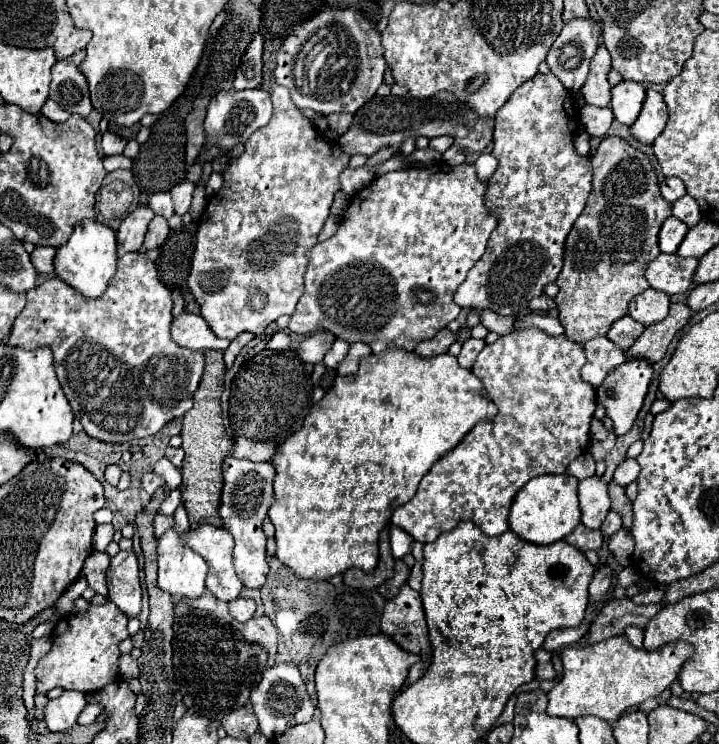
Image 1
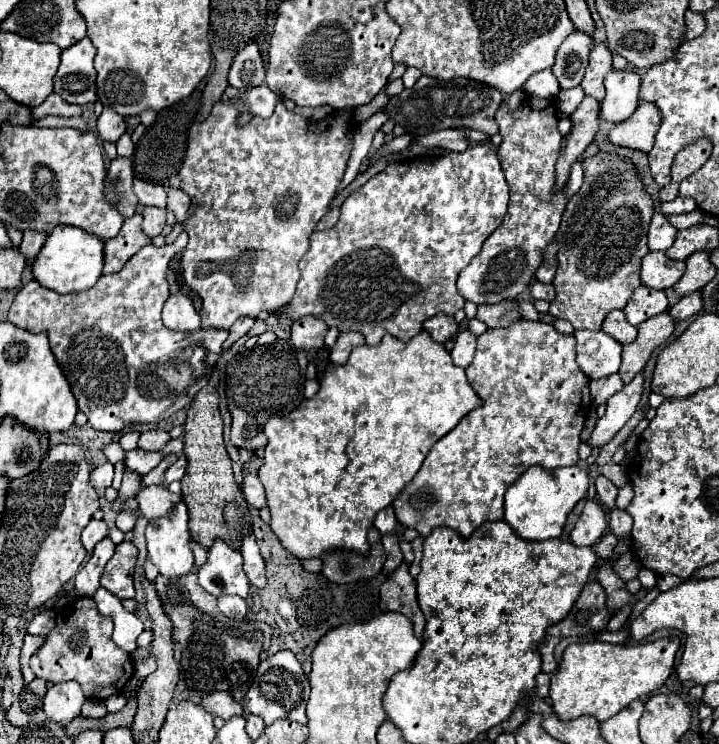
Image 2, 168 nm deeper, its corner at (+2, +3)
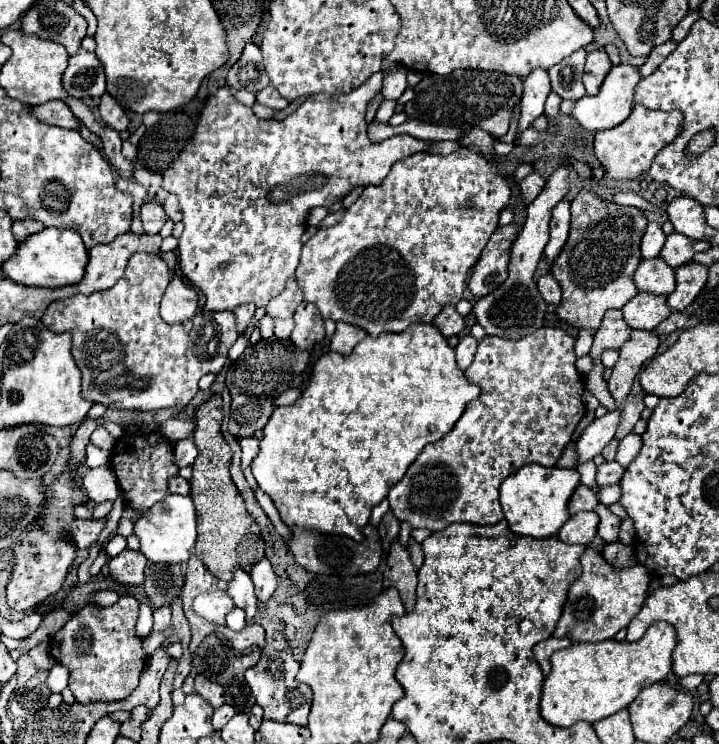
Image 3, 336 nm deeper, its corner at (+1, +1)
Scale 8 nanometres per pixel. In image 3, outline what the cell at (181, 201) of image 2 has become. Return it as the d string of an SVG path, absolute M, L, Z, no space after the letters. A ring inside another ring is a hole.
M175 194L167 196L167 200L165 200L165 212L167 212L169 220L173 220L173 222L181 220L181 206L179 206L179 200L177 200Z

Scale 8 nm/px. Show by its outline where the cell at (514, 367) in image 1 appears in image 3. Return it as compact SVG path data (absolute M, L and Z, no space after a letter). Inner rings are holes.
M539 328L519 340L485 336L479 342L475 360L465 370L465 376L471 384L481 388L481 394L465 408L455 428L439 442L425 446L417 460L407 468L399 484L391 486L387 500L397 520L409 522L413 528L429 528L433 532L455 522L487 526L503 520L503 510L499 504L501 482L525 464L553 468L565 446L571 442L581 416L585 414L581 400L585 384L575 368L573 342L573 336L565 328Z

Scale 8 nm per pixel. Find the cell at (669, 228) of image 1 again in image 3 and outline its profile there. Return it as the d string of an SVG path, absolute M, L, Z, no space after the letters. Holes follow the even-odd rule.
M649 222L649 226L645 228L645 234L641 238L641 256L643 258L659 256L663 244L665 244L665 234L663 234L661 226L655 222Z

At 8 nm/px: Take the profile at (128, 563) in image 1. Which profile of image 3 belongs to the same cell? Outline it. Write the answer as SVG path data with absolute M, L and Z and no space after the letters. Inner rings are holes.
M123 550L119 556L109 560L109 574L121 584L139 586L143 584L145 564L147 564L147 558L141 552Z

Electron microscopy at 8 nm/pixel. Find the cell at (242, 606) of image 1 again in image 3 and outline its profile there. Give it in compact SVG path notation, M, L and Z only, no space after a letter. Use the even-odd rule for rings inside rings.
M211 588L209 592L199 594L193 602L195 612L213 624L225 624L225 616L233 606L235 604L231 602L229 594L219 588Z

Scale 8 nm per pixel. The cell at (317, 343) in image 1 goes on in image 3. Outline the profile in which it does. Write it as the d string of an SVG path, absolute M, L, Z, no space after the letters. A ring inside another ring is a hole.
M303 302L295 310L293 318L295 318L295 328L291 332L291 342L295 346L299 346L301 350L309 350L319 340L323 340L323 336L325 336L323 318L321 318L319 310L311 302Z

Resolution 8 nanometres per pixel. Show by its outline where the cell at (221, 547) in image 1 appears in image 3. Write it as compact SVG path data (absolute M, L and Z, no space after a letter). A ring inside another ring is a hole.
M237 568L233 572L233 580L229 582L227 594L233 598L235 606L245 610L247 622L251 622L255 612L257 612L257 598L253 594L253 582L251 582L251 578L249 578L249 574L245 570Z

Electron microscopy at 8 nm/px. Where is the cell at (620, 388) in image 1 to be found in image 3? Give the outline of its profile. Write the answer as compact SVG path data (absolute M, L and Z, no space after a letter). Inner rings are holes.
M609 412L601 418L597 418L595 422L591 422L585 432L579 436L575 450L577 450L577 464L573 468L577 468L579 464L593 460L597 454L601 454L601 450L609 444L609 440L615 436L617 424L619 424L621 412Z

